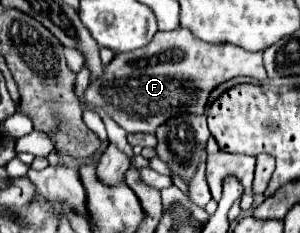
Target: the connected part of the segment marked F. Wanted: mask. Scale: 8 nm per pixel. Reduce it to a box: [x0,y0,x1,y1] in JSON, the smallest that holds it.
[84,28,266,132]

